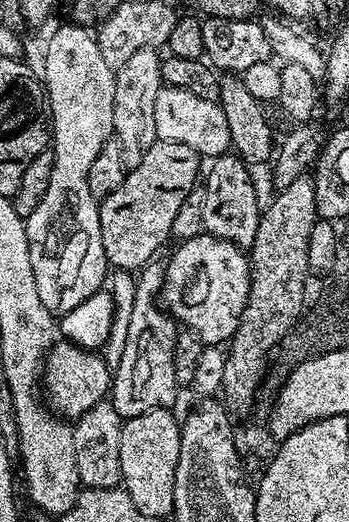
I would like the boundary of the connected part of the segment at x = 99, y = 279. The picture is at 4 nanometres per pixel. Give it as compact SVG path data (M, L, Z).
M77 23L62 25L46 41L46 54L42 57L40 77L44 82L46 100L50 111L52 130L52 179L48 179L48 191L44 199L36 203L36 211L25 218L28 235L28 255L32 259L32 275L36 275L36 291L40 291L40 303L50 313L61 315L80 307L88 295L99 292L108 277L108 262L104 255L104 243L100 239L99 202L88 187L88 171L92 159L100 155L103 145L114 136L112 103L116 95L115 70L104 63L100 55L98 38L89 28Z

